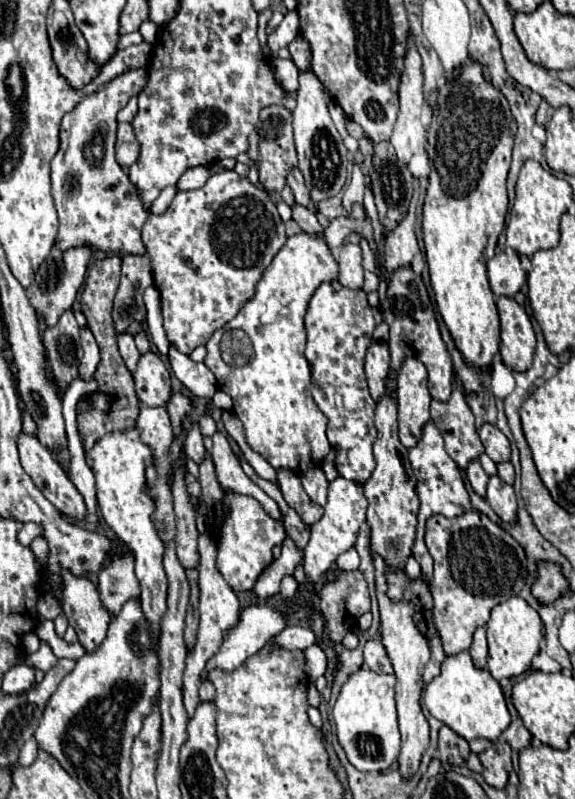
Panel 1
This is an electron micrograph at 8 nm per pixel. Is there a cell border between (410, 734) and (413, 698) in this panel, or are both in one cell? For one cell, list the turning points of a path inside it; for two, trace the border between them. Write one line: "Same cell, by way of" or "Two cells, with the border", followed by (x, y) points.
Same cell, by way of (410, 716)

